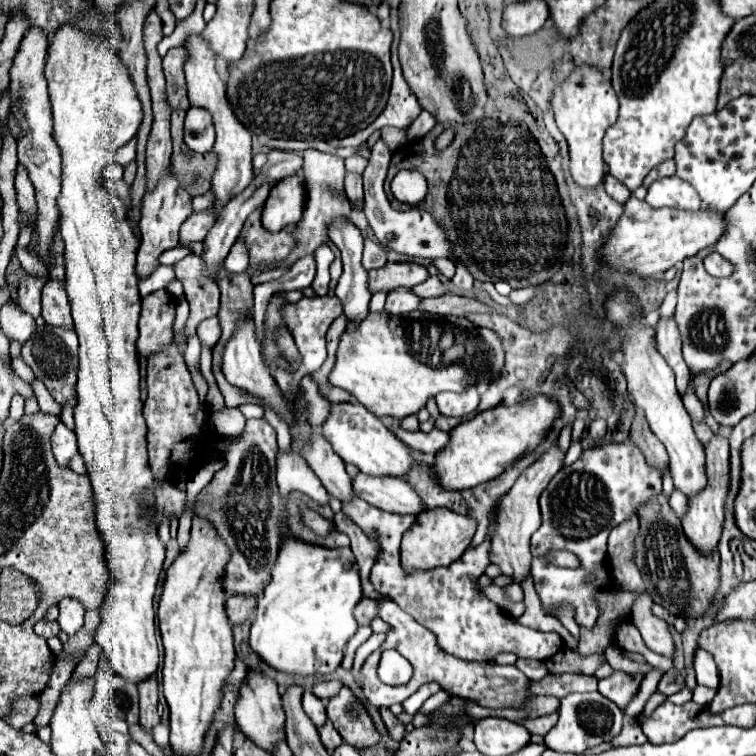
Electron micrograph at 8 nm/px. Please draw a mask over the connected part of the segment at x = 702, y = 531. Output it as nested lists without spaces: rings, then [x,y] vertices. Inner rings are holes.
[[[714,436],[710,444],[706,446],[706,456],[708,456],[708,488],[700,496],[694,496],[688,500],[688,514],[682,520],[684,534],[688,542],[704,556],[710,556],[720,542],[722,536],[722,526],[724,526],[724,502],[730,492],[730,448],[728,440]]]

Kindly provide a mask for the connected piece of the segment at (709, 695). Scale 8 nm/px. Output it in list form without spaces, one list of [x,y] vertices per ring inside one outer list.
[[[696,686],[692,700],[694,700],[698,706],[706,706],[706,704],[712,702],[714,696],[716,696],[716,690],[710,690],[710,688],[706,688],[706,686]]]

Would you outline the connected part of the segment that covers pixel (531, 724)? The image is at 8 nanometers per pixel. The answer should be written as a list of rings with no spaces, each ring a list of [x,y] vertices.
[[[552,712],[552,714],[546,714],[546,716],[540,716],[540,718],[534,718],[534,720],[524,720],[522,726],[526,726],[530,730],[530,734],[540,734],[540,736],[546,736],[550,728],[554,728],[554,724],[558,722],[558,712]]]

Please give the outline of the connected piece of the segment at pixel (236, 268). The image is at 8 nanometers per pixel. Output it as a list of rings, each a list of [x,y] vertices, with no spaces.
[[[240,240],[232,246],[232,252],[228,254],[228,260],[224,262],[224,266],[232,274],[240,274],[248,270],[248,254],[244,252],[244,248],[240,248]]]

